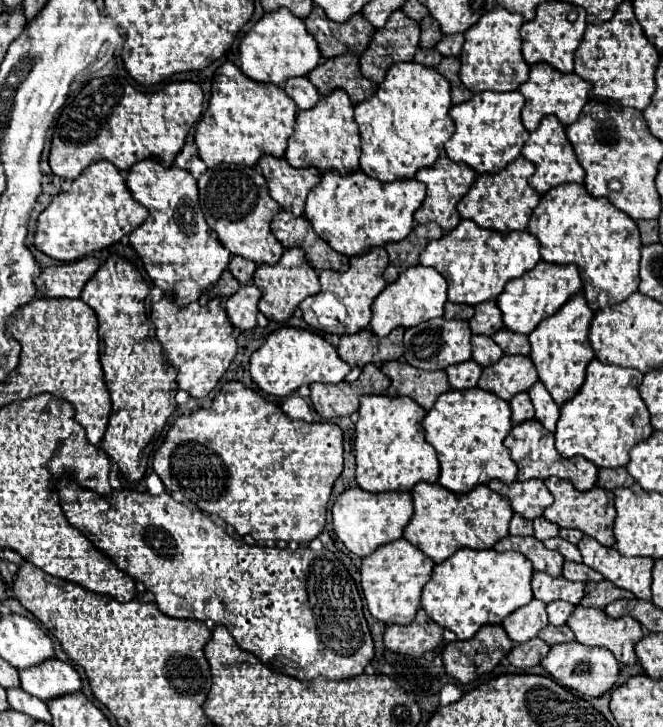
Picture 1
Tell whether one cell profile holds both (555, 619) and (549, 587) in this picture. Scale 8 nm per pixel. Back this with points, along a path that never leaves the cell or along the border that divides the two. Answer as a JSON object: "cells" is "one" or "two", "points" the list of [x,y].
{"cells":"two","points":[[546,604],[551,603],[551,601],[563,600],[568,601],[569,603],[572,603],[575,606]]}

